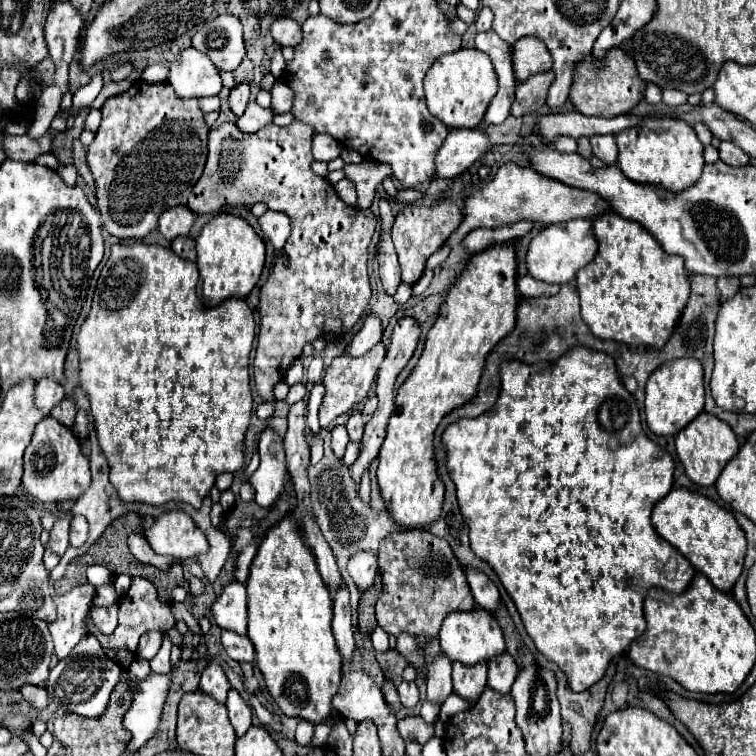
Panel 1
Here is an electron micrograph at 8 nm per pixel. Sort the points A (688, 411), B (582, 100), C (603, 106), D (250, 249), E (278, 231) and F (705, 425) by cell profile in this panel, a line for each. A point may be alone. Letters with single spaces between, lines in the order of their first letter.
A
B C
D
E
F

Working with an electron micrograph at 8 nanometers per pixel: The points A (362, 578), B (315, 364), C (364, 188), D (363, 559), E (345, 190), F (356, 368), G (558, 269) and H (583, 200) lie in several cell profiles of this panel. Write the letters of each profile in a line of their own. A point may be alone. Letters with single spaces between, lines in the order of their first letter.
A D
B
C
E
F
G
H

